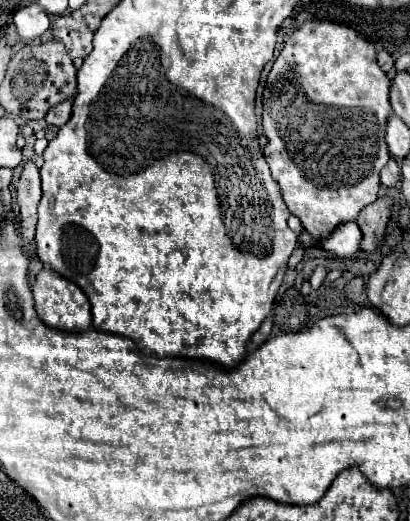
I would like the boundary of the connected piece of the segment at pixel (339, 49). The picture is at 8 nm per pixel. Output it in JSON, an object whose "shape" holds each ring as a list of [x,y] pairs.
{"shape":[[[327,20],[325,22],[307,22],[307,24],[303,24],[297,32],[291,34],[291,38],[285,42],[281,54],[273,62],[273,68],[271,68],[269,76],[267,76],[265,90],[263,90],[263,136],[267,138],[263,154],[265,154],[265,160],[267,160],[269,168],[271,168],[271,176],[281,186],[281,194],[283,194],[283,200],[285,200],[289,212],[295,214],[303,222],[305,230],[315,240],[327,238],[337,224],[347,222],[347,220],[355,220],[359,210],[365,208],[367,204],[371,204],[377,198],[377,192],[379,192],[379,172],[381,172],[381,168],[391,158],[389,150],[387,150],[387,144],[385,144],[387,120],[391,116],[389,86],[391,86],[391,80],[387,78],[387,74],[377,64],[377,50],[375,50],[375,46],[369,40],[365,40],[361,34],[357,34],[353,28],[341,26],[341,24],[333,24],[333,22],[327,22]]]}

